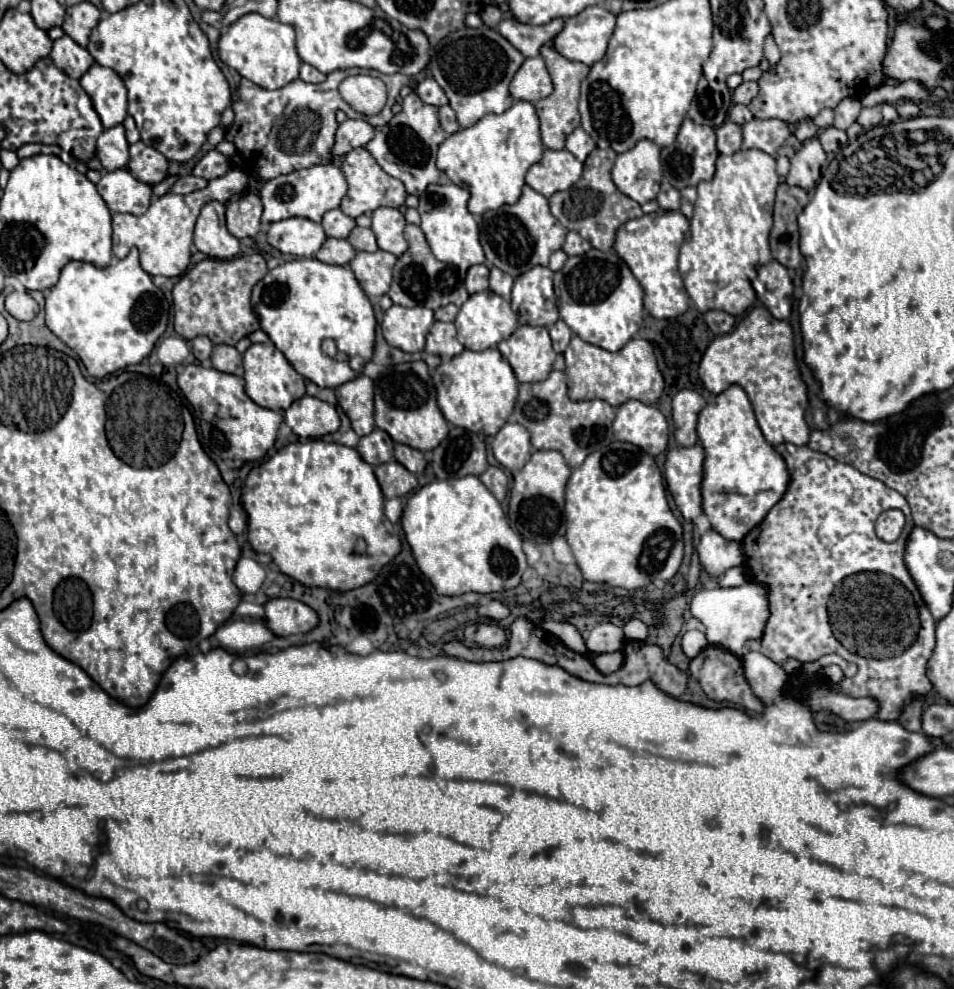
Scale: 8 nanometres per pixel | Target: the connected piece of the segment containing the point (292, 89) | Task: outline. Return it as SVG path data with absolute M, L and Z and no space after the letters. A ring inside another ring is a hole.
M361 69L333 71L327 75L323 83L305 83L295 79L277 91L267 91L255 85L249 79L241 79L239 99L231 105L235 119L233 125L225 129L225 141L231 141L237 147L237 155L241 157L241 167L245 173L257 173L261 181L275 179L279 175L293 173L303 167L327 165L331 163L331 147L335 143L335 111L343 109L347 117L357 119L357 111L353 111L339 95L339 83L355 73L365 73ZM265 107L285 107L281 113L271 115ZM329 155L329 159L325 159Z

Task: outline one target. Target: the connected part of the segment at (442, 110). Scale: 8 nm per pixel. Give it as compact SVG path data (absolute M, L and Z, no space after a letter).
M445 105L445 107L439 107L439 121L441 121L441 127L447 131L447 133L455 133L459 131L459 123L455 119L455 111Z

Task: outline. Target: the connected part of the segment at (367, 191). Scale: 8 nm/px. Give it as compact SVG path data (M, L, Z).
M359 147L359 149L353 149L345 155L345 161L341 165L345 177L347 177L347 183L349 183L349 191L347 195L343 197L341 201L341 211L349 217L359 217L363 213L369 213L377 207L401 207L405 203L405 197L407 197L407 191L403 187L401 181L389 177L379 165L377 161L369 155L369 151L365 147Z

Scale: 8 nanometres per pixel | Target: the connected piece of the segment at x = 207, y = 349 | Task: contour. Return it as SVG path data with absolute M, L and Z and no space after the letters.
M195 337L189 341L191 345L191 351L193 355L197 357L197 361L207 361L211 357L211 351L213 351L213 343L207 339L207 337Z

